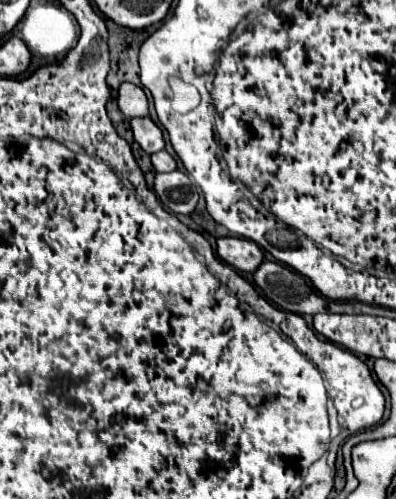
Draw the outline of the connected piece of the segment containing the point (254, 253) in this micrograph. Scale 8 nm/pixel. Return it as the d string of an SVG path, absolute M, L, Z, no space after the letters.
M220 237L218 257L238 271L254 273L256 267L264 261L264 251L254 241L244 237Z

